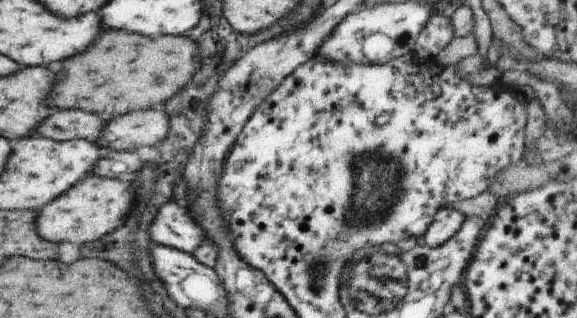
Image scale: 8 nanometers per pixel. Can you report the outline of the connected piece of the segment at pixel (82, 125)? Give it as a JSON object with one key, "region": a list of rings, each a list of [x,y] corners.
{"region":[[[49,109],[49,115],[37,125],[36,136],[52,141],[83,139],[94,142],[103,121],[97,115],[79,109]]]}

